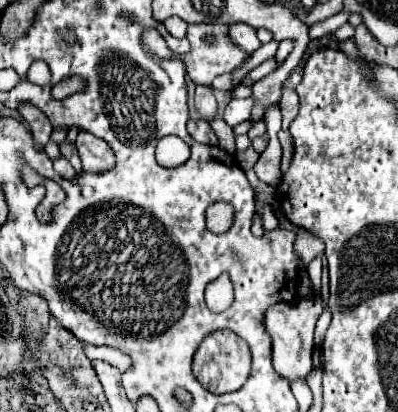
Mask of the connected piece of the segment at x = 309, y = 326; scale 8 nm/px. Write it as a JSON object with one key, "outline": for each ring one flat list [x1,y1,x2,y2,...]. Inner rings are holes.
{"outline":[[316,295,312,301,302,299,296,307,280,303,272,309,268,309,266,313,266,325,268,325,268,333,274,341,274,369,288,381,294,379,304,379,308,377,308,373,314,369,312,365,312,351,314,351,314,325,320,317,320,313,324,311,324,303,322,299]]}

